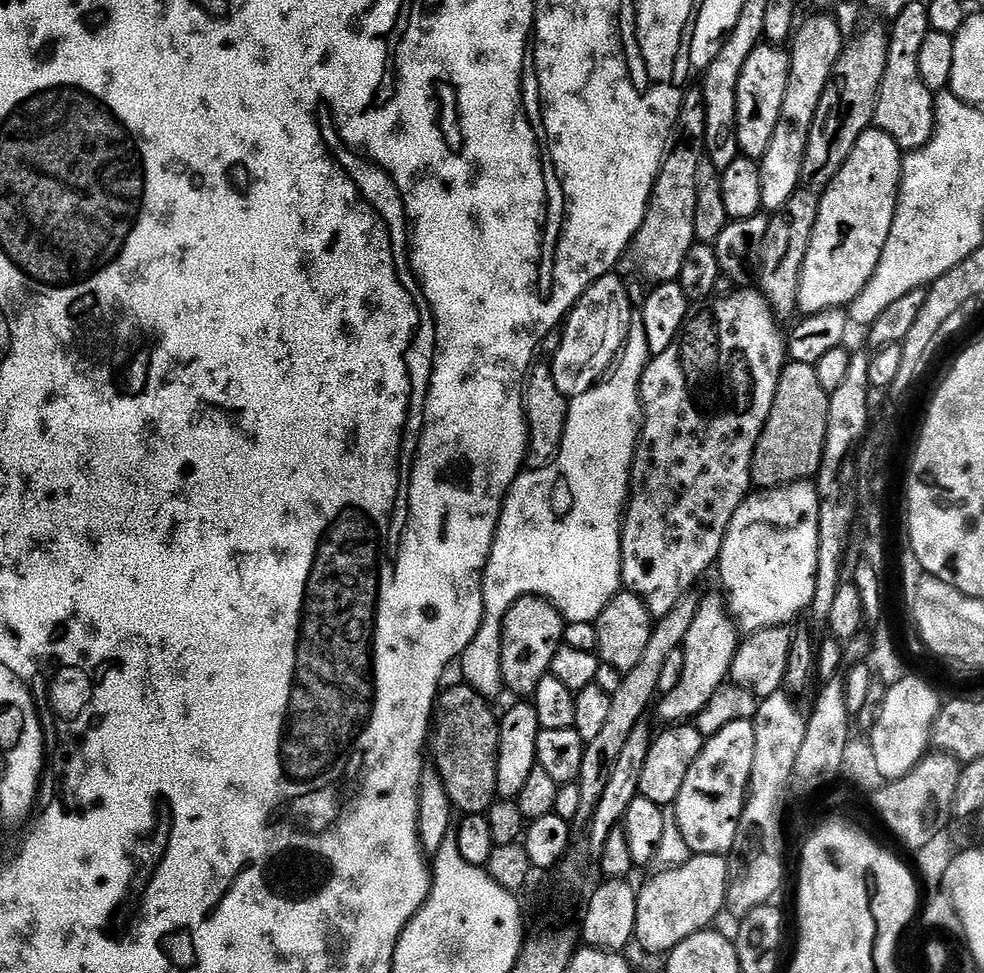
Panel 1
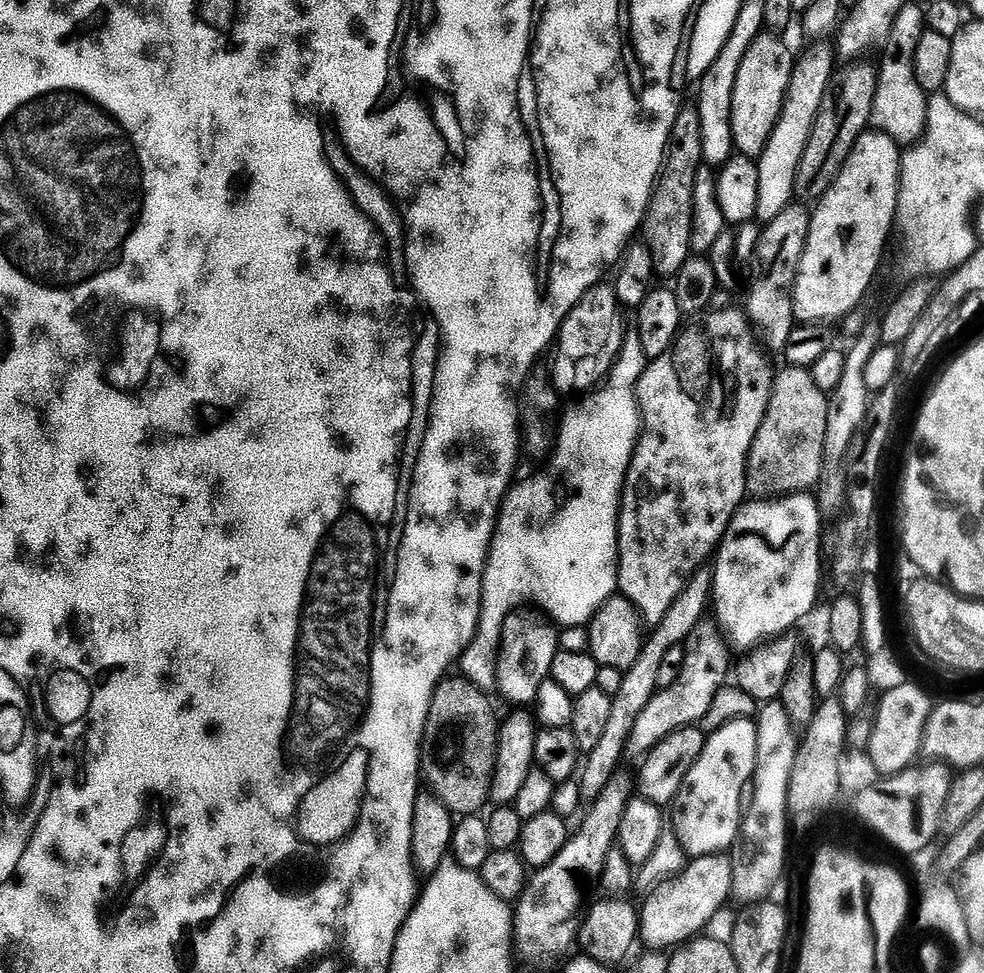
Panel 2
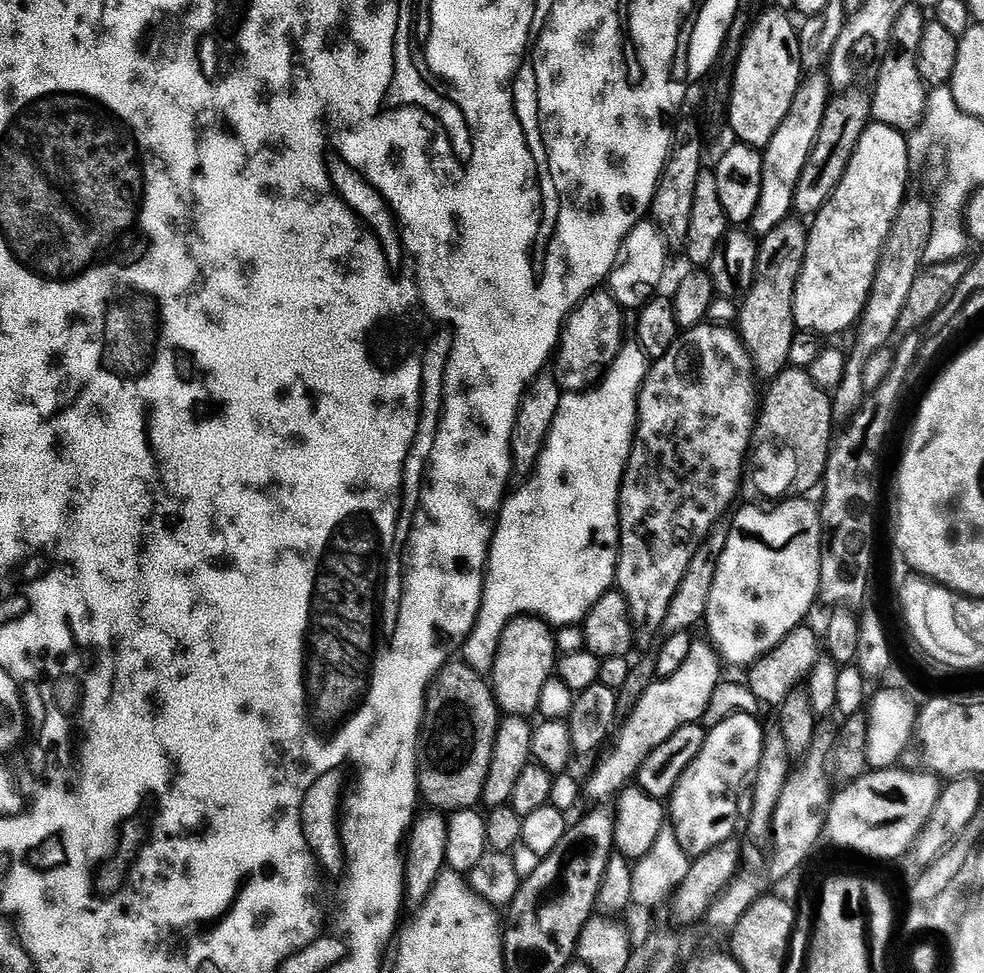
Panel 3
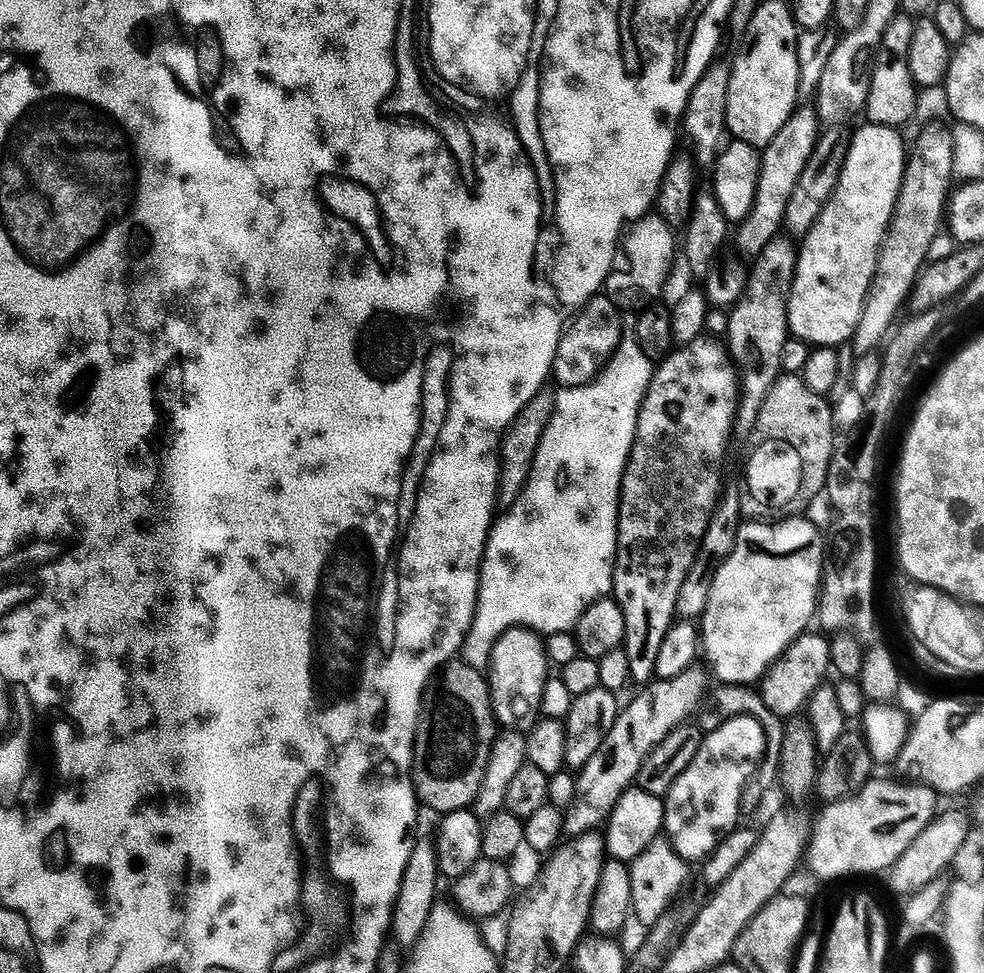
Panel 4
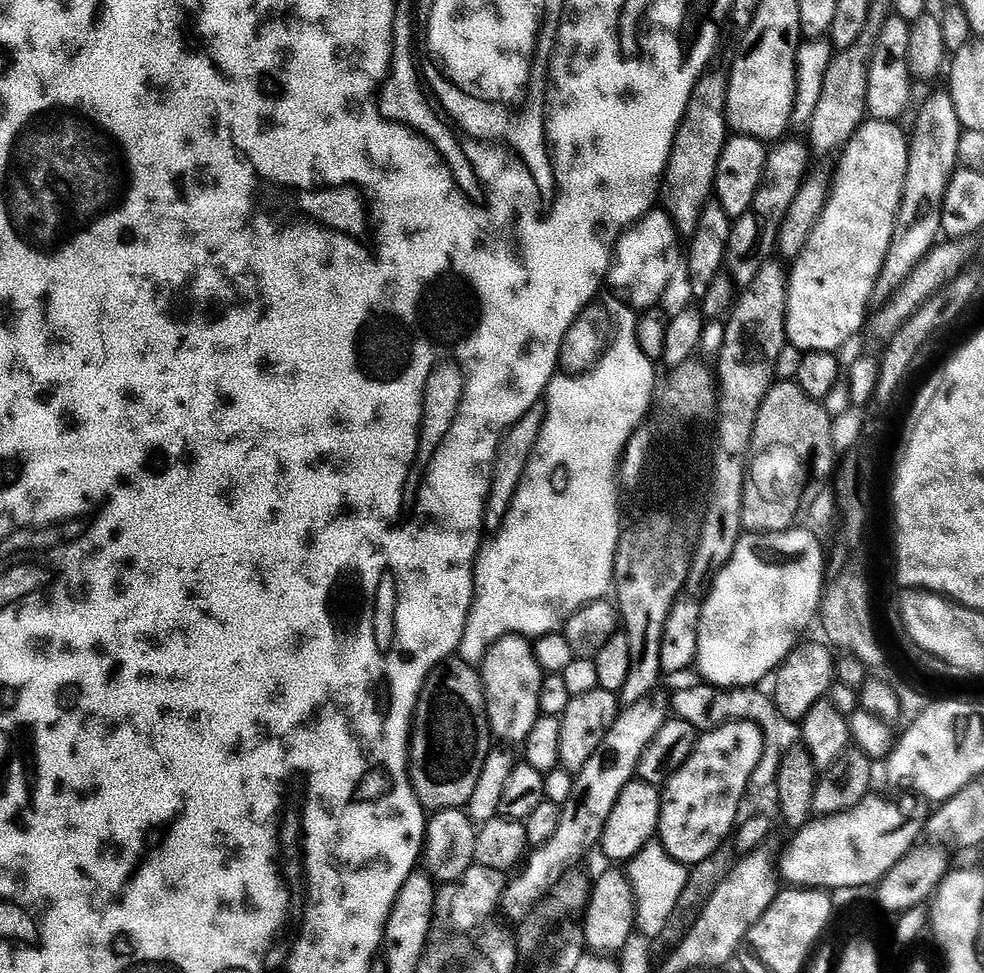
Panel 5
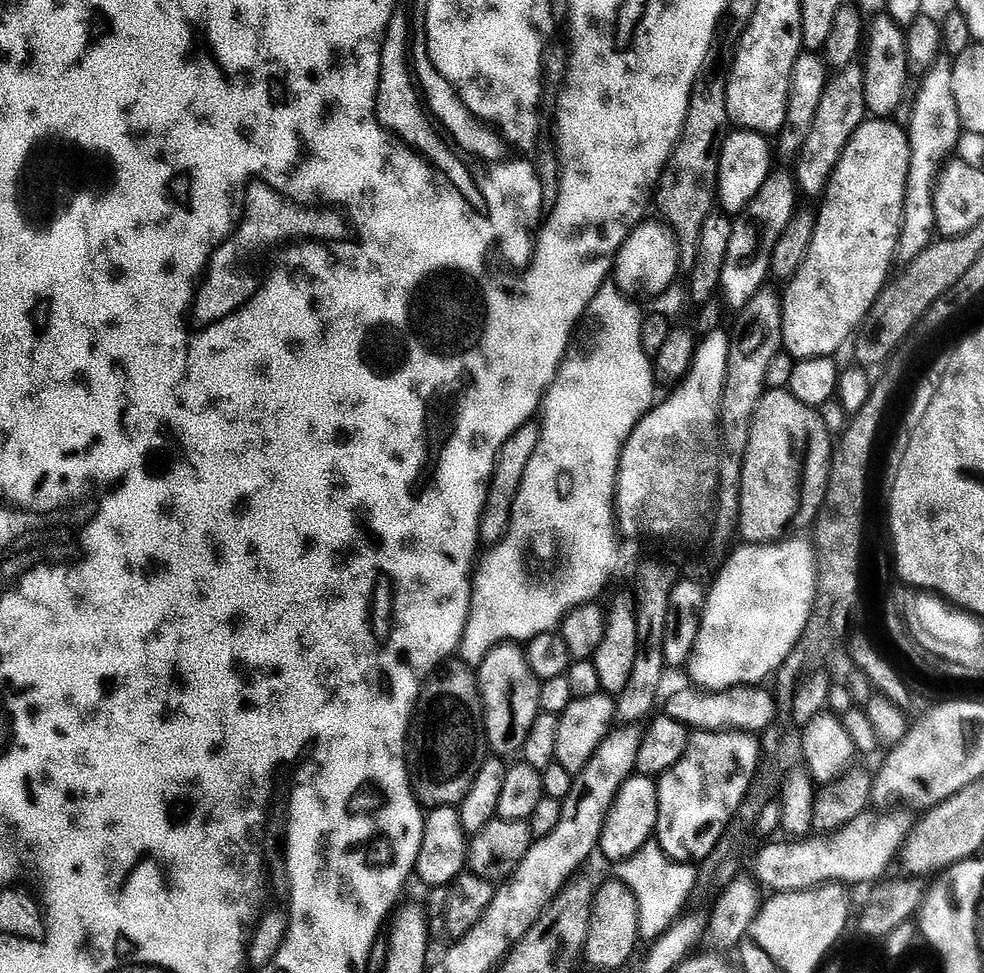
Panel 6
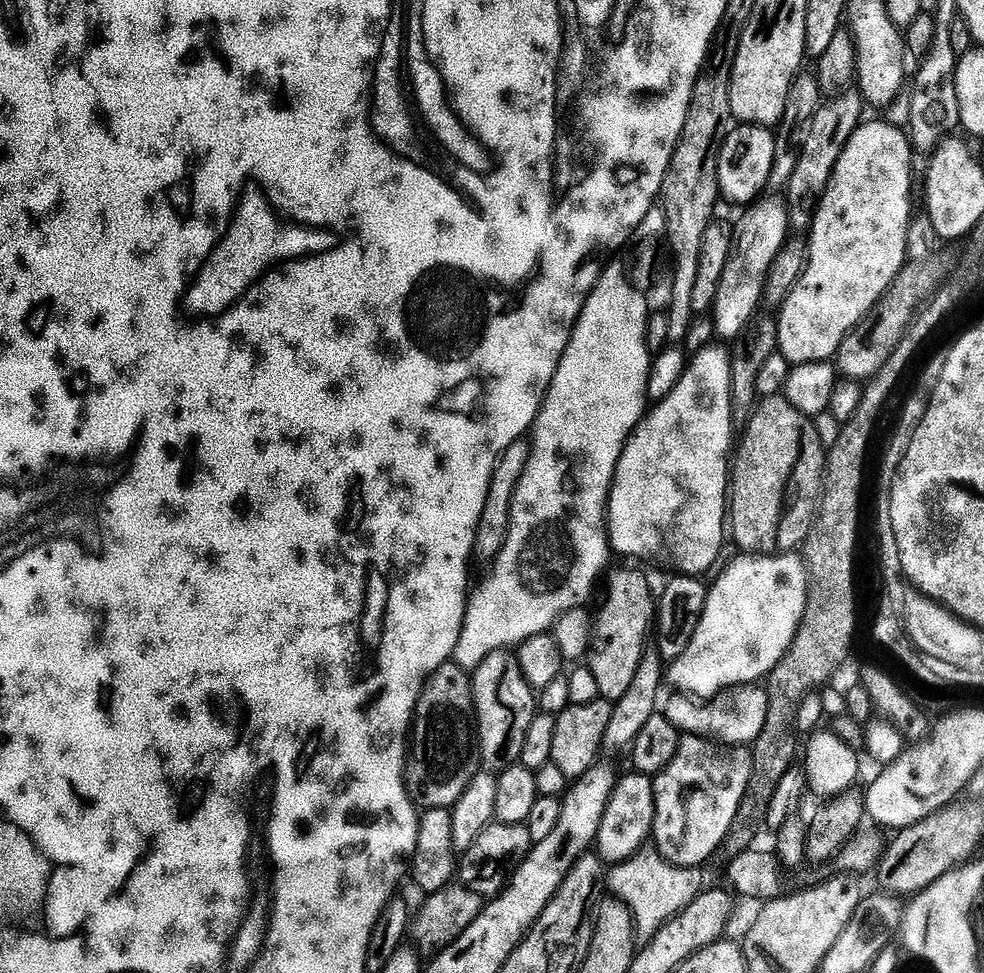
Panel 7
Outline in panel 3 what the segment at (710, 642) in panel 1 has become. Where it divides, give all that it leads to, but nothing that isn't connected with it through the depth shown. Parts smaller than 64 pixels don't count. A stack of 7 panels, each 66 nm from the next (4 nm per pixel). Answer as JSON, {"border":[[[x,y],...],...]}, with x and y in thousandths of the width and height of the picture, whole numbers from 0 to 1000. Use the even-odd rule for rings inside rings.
{"border":[[[704,657],[697,680],[685,693],[667,697],[655,706],[646,725],[637,733],[638,741],[625,753],[618,768],[609,774],[610,782],[596,802],[596,818],[602,824],[618,824],[629,819],[635,810],[643,805],[644,798],[658,781],[658,777],[669,767],[673,767],[682,755],[698,744],[714,741],[717,726],[722,726],[722,713],[734,701],[732,695],[734,679],[718,657]]]}

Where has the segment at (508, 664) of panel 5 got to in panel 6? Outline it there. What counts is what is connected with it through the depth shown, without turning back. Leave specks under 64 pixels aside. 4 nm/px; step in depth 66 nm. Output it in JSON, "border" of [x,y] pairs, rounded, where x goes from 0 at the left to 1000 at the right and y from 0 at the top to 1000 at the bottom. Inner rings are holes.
{"border":[[[523,661],[505,662],[494,672],[494,676],[486,684],[486,719],[490,725],[490,752],[494,757],[494,769],[501,778],[517,779],[529,772],[535,763],[535,754],[539,754],[539,746],[543,746],[549,735],[549,704],[541,691],[534,674],[534,667]]]}

